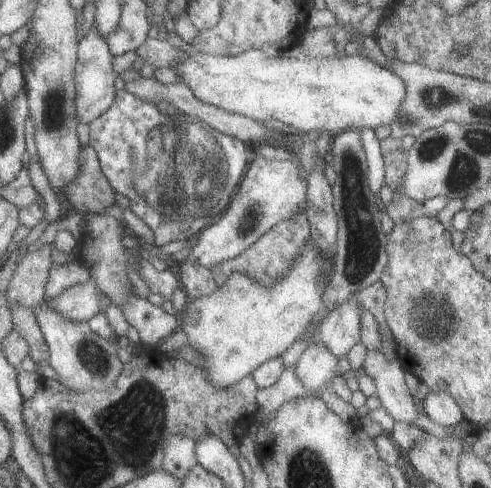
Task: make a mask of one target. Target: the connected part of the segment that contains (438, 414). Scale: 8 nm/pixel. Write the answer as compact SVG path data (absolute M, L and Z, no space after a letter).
M432 392L420 402L428 419L436 424L446 427L458 425L463 419L464 414L458 404L444 392Z

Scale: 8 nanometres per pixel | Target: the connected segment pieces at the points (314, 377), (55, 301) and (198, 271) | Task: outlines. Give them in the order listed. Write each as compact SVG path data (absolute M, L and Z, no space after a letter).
M311 341L304 350L294 371L306 390L321 390L338 374L339 359L322 342Z
M89 279L84 284L62 290L62 294L58 294L58 296L45 298L42 304L46 304L50 310L58 312L64 320L86 322L101 312L100 298L102 298L102 293L100 290L96 290L94 282Z
M188 258L179 262L177 278L186 288L188 300L208 296L217 288L210 269L198 262L188 262Z

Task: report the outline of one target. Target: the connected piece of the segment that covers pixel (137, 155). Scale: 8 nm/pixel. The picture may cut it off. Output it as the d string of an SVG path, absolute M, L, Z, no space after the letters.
M125 89L116 92L112 106L110 106L106 112L100 114L98 118L92 120L88 124L88 128L90 129L89 146L92 146L96 152L101 172L108 182L110 182L110 186L112 186L115 192L123 194L130 200L130 210L152 230L156 246L166 245L175 240L189 242L192 238L197 237L204 228L212 226L212 224L224 214L224 210L226 210L226 206L230 203L247 168L246 147L248 144L232 136L217 132L216 130L210 130L202 122L194 121L193 118L183 115L169 117L167 113L157 109L152 102L142 102L140 98L132 96L132 94L129 94Z

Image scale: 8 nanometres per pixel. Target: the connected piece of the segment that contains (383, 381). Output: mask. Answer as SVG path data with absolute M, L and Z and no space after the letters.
M372 350L367 352L363 363L363 375L374 380L376 393L382 408L396 422L414 425L418 416L415 402L404 379L402 366L397 362L390 362L382 352Z

